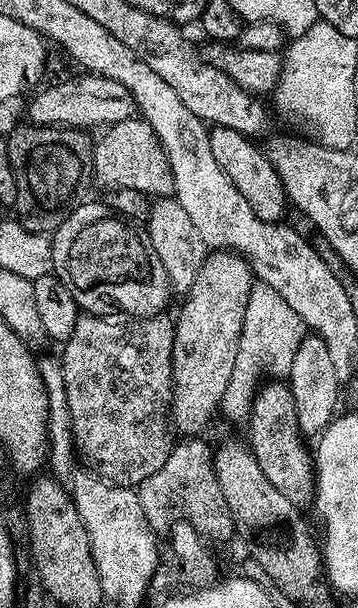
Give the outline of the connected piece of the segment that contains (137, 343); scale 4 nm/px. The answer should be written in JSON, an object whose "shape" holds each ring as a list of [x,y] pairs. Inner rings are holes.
{"shape":[[[109,311],[102,317],[96,317],[89,313],[78,316],[75,323],[75,331],[71,331],[68,341],[64,342],[65,353],[60,354],[63,369],[63,384],[66,387],[67,407],[70,409],[70,429],[73,432],[73,443],[76,452],[86,461],[88,468],[99,477],[104,477],[113,485],[123,485],[126,487],[141,487],[146,484],[148,477],[153,477],[162,472],[167,463],[167,455],[173,449],[175,437],[171,429],[171,382],[173,379],[173,340],[175,339],[175,324],[172,316],[165,317],[164,312],[156,313],[153,317],[135,317],[120,311]]]}

